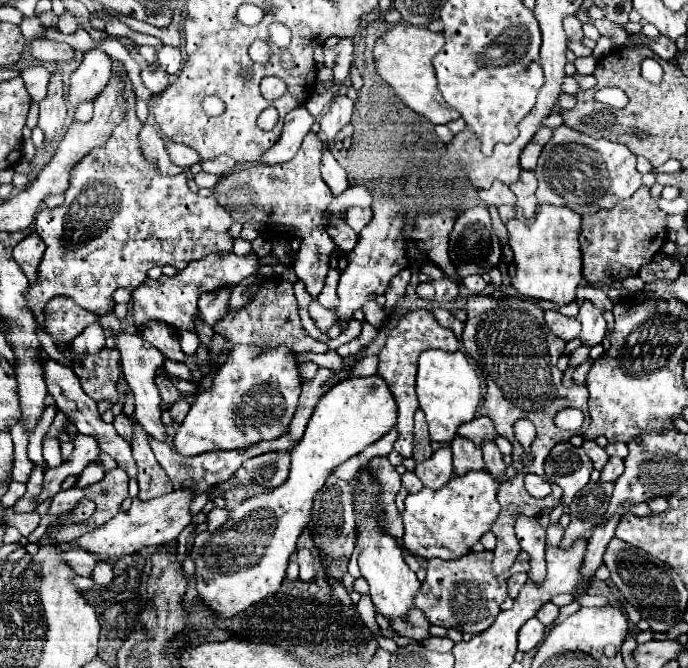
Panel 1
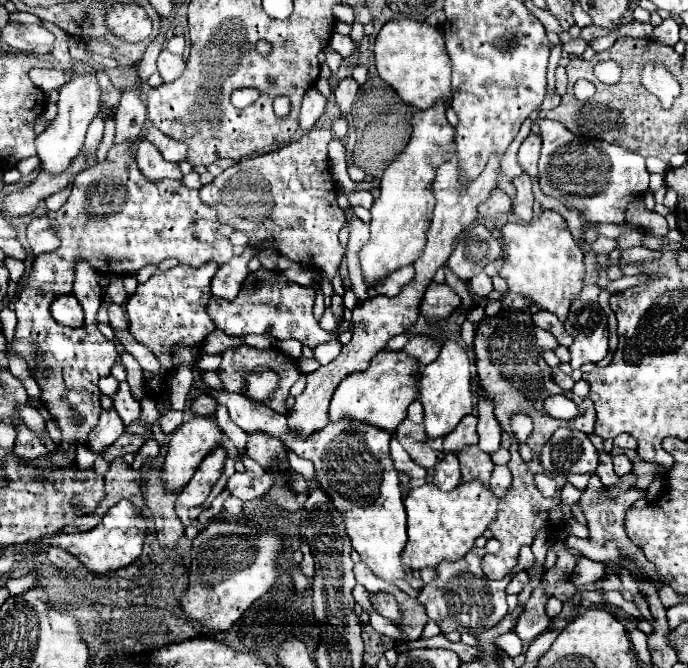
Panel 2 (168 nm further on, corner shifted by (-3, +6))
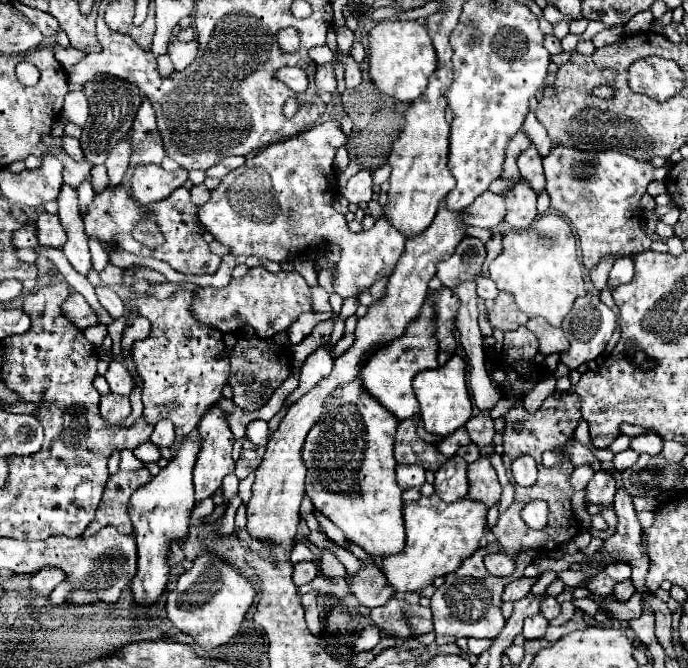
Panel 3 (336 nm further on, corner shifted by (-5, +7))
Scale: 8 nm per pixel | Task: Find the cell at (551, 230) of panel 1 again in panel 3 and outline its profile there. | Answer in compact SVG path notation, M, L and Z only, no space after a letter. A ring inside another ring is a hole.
M544 215L528 229L508 231L502 237L500 255L488 267L488 277L500 291L510 293L528 317L542 317L554 323L554 327L560 327L574 301L586 295L584 267L578 259L576 237L560 215Z

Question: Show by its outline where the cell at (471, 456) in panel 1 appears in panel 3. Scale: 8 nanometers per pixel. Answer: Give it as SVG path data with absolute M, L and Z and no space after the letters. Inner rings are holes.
M480 457L472 465L468 465L468 481L470 481L468 497L472 501L480 501L486 507L494 507L500 501L502 489L496 471L486 457Z

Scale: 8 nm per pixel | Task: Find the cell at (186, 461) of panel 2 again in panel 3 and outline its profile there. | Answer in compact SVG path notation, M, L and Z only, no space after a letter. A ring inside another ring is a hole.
M184 439L174 459L156 475L150 483L138 487L128 503L128 513L132 521L132 535L138 547L138 573L132 579L130 591L136 605L154 605L166 589L170 575L170 545L184 543L190 527L190 513L196 505L192 487L192 469L196 455L200 451L198 439Z

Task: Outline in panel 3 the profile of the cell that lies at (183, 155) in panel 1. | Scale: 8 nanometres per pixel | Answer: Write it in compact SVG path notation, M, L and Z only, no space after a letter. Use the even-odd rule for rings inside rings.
M144 99L138 115L134 119L132 131L130 131L130 143L132 143L132 155L130 155L130 165L160 165L164 159L164 147L160 133L156 129L156 117L150 99Z

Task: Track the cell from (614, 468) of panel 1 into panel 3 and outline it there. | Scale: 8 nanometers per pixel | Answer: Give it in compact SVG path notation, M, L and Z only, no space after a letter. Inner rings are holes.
M626 449L626 451L618 453L612 463L614 463L616 471L624 471L626 467L632 467L636 463L636 459L638 459L638 453L634 449Z

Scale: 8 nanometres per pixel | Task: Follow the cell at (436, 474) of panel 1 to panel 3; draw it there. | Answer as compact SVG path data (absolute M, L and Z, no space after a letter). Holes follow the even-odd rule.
M454 455L436 471L434 489L440 499L444 499L446 503L454 503L468 495L466 467L468 463L460 455Z

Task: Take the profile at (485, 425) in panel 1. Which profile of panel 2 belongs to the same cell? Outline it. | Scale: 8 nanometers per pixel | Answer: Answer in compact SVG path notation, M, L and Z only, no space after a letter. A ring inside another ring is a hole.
M474 414L464 416L464 420L460 420L456 430L444 438L444 450L458 452L466 444L478 444L476 424L478 424L478 416L474 416Z

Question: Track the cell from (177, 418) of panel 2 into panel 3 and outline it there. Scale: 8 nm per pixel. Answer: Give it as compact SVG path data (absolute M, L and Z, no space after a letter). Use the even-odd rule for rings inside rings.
M162 419L162 423L154 425L154 431L150 435L150 441L156 447L172 447L176 435L174 435L174 425L168 419Z

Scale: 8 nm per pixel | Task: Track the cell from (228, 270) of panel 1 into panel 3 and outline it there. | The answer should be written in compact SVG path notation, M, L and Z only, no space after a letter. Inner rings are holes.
M178 289L174 295L162 301L152 295L140 297L136 301L136 311L152 323L150 337L132 345L134 363L138 365L144 381L144 419L150 425L156 425L160 419L170 419L178 437L190 435L206 409L222 397L222 387L230 373L230 363L224 355L226 345L222 333L202 327L202 323L190 315L192 299L194 291Z

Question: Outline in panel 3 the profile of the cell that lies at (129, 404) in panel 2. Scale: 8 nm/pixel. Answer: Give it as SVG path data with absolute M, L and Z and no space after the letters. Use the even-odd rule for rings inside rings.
M112 359L112 361L110 361L110 367L108 367L108 371L106 371L104 377L106 377L106 381L108 381L112 393L118 393L118 395L130 395L134 383L132 383L130 373L126 371L126 367L124 367L120 361Z

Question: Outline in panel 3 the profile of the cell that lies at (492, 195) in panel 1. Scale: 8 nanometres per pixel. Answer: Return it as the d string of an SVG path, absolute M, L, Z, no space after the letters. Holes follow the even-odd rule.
M484 191L482 195L476 197L476 201L468 209L462 211L462 223L492 229L504 219L504 213L506 213L504 197ZM466 211L468 211L468 215L466 215Z

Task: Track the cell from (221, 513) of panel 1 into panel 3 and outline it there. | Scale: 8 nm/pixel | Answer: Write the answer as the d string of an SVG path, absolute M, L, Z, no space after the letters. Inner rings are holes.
M230 473L226 479L224 479L224 483L222 483L222 495L224 497L228 497L228 499L234 499L236 495L238 495L238 477L234 475L234 473Z

